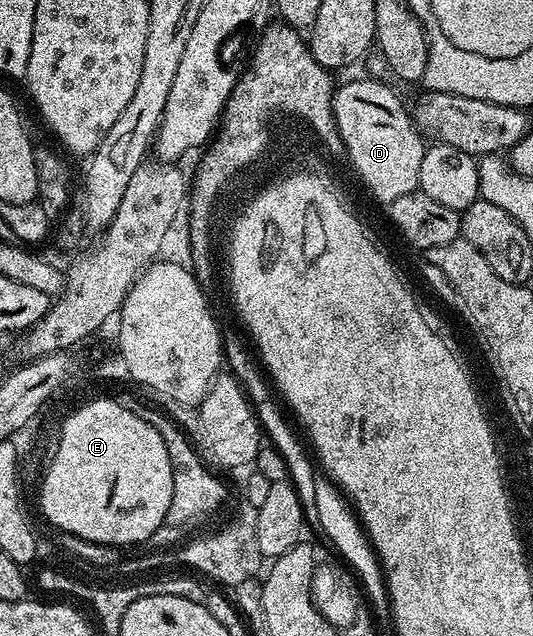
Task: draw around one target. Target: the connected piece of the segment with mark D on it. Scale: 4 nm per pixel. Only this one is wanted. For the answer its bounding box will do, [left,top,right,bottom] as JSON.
[333,79,425,205]

